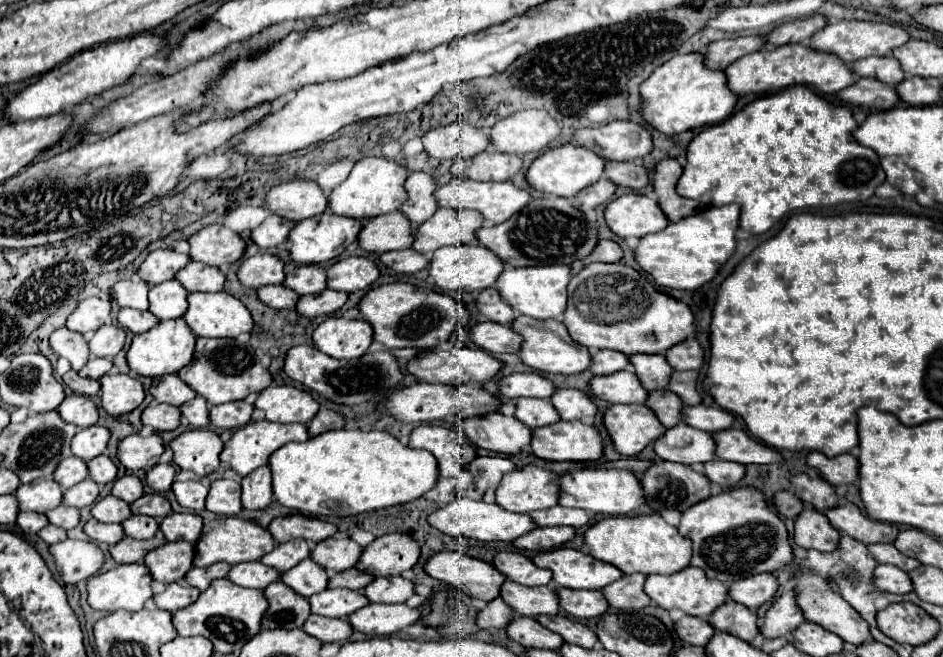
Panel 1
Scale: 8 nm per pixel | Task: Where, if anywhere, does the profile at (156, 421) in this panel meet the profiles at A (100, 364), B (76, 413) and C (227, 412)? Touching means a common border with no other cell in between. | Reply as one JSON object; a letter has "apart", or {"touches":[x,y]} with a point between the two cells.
{"A":"apart","B":"apart","C":"apart"}

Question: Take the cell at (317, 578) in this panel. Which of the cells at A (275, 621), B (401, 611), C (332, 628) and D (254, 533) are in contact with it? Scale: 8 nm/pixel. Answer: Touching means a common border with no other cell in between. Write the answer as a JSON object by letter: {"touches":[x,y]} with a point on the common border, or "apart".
{"A":{"touches":[294,589]},"B":"apart","C":"apart","D":"apart"}

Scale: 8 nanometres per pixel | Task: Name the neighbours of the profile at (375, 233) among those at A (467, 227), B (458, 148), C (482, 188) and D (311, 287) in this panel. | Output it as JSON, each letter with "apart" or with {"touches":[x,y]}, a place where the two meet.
{"A":{"touches":[416,237]},"B":"apart","C":"apart","D":"apart"}

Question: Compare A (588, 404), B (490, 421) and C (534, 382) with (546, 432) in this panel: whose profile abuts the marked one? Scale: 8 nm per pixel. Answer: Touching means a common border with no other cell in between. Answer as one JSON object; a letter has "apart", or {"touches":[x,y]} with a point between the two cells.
{"A":{"touches":[573,419]},"B":{"touches":[530,439]},"C":"apart"}

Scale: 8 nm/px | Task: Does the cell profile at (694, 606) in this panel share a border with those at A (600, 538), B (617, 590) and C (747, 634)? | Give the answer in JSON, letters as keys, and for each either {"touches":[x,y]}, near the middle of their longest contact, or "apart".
{"A":{"touches":[668,574]},"B":{"touches":[645,590]},"C":{"touches":[717,608]}}

